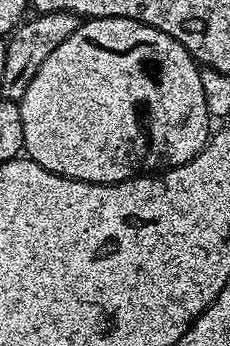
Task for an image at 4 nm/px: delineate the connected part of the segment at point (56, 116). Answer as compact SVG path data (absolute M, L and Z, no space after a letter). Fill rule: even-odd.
M105 17L104 19L87 19L80 22L79 27L49 57L45 57L41 69L37 69L37 77L29 81L29 89L25 89L25 97L18 100L21 109L21 129L25 129L23 150L26 158L37 165L49 169L49 173L57 173L61 177L69 177L86 183L124 183L126 179L136 178L144 173L159 173L169 167L180 167L201 153L201 149L212 134L213 117L205 109L205 88L201 86L201 67L195 58L169 33L161 33L161 29L153 29L141 21L133 21L125 17Z

